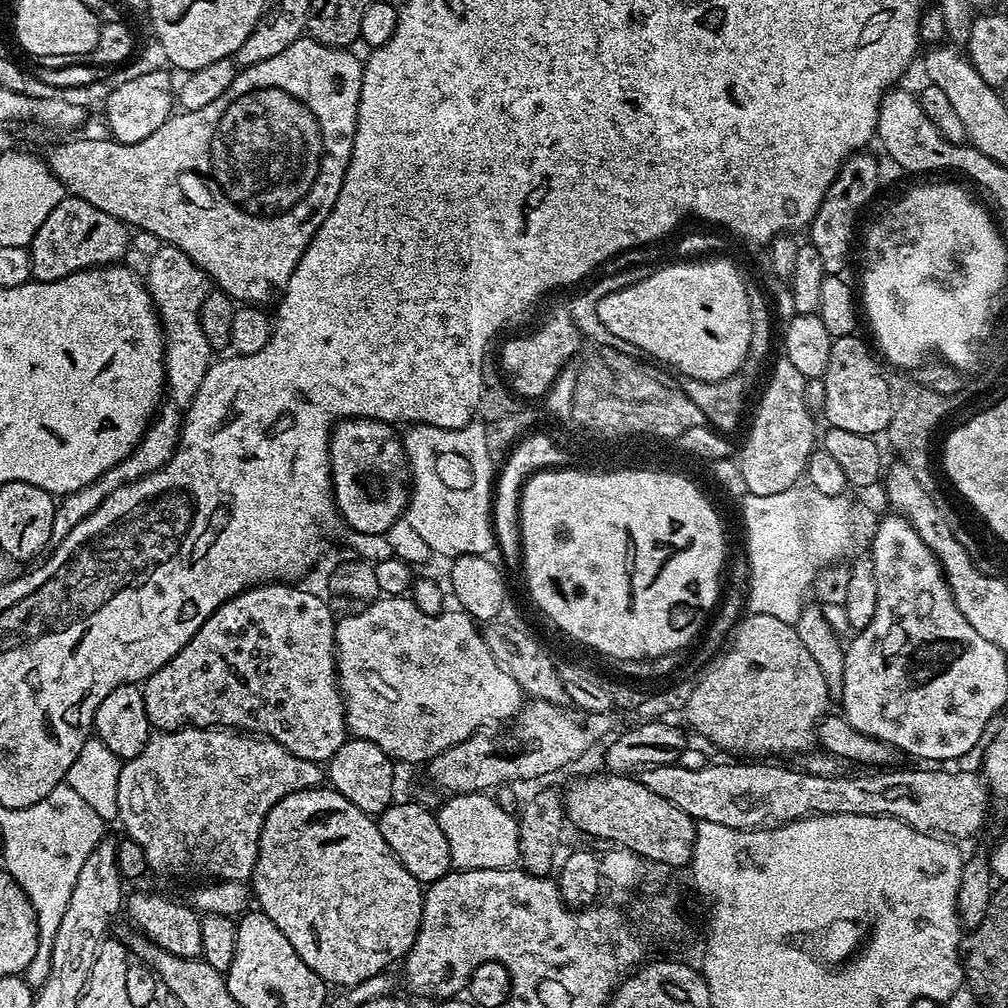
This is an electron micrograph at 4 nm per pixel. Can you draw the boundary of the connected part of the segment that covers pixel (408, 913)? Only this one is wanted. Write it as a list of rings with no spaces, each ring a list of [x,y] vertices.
[[[331,786],[300,788],[297,792],[286,794],[286,798],[279,800],[266,814],[260,831],[256,868],[250,877],[250,892],[255,903],[256,900],[260,903],[257,904],[259,911],[264,912],[266,918],[270,918],[270,922],[274,922],[274,926],[278,926],[278,930],[282,930],[282,934],[286,934],[286,942],[290,942],[290,946],[294,946],[294,950],[298,950],[298,958],[302,958],[302,962],[306,962],[306,966],[310,966],[310,970],[314,970],[314,974],[321,976],[325,985],[328,986],[333,986],[332,984],[355,986],[366,978],[381,975],[395,960],[396,963],[401,961],[412,948],[412,943],[416,941],[416,934],[420,929],[420,919],[424,913],[422,885],[414,878],[414,874],[410,874],[406,870],[406,866],[402,866],[402,862],[398,862],[394,850],[390,850],[390,846],[386,846],[386,838],[382,838],[379,823],[362,810],[358,810],[358,806],[354,806],[354,802],[342,798],[342,794],[338,794],[338,790],[334,790]]]

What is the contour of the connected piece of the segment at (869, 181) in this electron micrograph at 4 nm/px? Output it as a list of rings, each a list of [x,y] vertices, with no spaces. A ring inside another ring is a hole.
[[[861,150],[845,160],[834,182],[830,182],[830,190],[826,190],[822,206],[818,206],[812,219],[810,242],[822,258],[825,273],[840,274],[845,271],[844,263],[847,262],[848,251],[852,248],[852,231],[856,228],[856,219],[859,218],[860,211],[871,202],[872,195],[880,184],[880,168],[870,153],[871,151]]]

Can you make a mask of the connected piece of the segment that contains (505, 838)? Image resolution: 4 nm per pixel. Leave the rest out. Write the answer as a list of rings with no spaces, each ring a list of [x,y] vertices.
[[[465,792],[449,795],[445,800],[448,801],[438,808],[436,817],[442,834],[446,834],[446,842],[450,842],[453,869],[511,868],[519,861],[517,817],[503,808],[496,798],[483,792]]]

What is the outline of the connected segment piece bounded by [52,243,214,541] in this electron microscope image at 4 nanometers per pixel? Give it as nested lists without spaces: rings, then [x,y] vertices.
[[[161,243],[158,254],[147,257],[148,276],[146,272],[146,283],[148,285],[148,295],[152,298],[152,306],[160,318],[160,326],[164,330],[164,379],[166,381],[166,395],[155,416],[152,417],[148,429],[145,430],[143,438],[138,442],[138,446],[118,466],[106,470],[90,486],[82,490],[72,492],[69,496],[63,497],[57,503],[54,514],[53,537],[57,541],[66,538],[70,530],[82,522],[82,518],[90,515],[109,494],[118,486],[129,484],[132,480],[141,480],[146,474],[157,472],[161,466],[176,453],[176,447],[180,445],[180,431],[184,425],[184,414],[187,412],[194,394],[198,394],[198,386],[202,386],[202,378],[208,373],[208,368],[214,363],[214,349],[212,343],[202,334],[202,322],[200,321],[200,311],[202,302],[207,298],[210,291],[210,278],[203,272],[195,262],[182,250],[178,250],[173,244]]]

